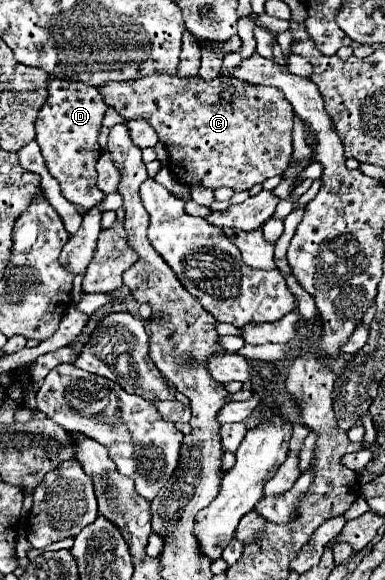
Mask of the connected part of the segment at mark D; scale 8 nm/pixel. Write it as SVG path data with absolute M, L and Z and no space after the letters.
M48 77L48 99L38 113L36 121L36 141L42 149L42 157L50 175L60 183L62 195L84 209L90 209L104 201L104 193L96 185L96 161L102 155L98 145L98 131L102 127L102 117L106 111L106 103L102 95L82 83L82 81L66 81Z

